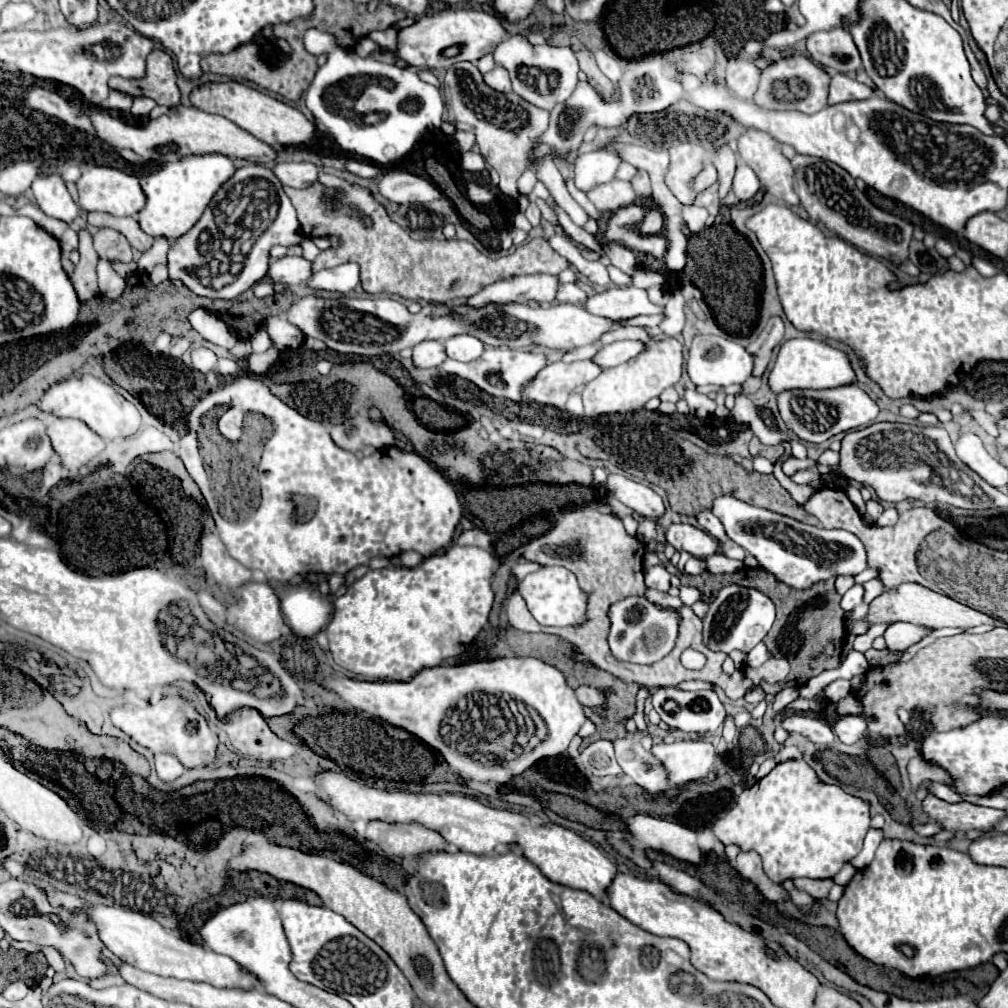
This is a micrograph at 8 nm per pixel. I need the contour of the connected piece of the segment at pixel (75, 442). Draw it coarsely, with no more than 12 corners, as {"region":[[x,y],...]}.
{"region":[[55,417],[47,435],[67,469],[81,469],[105,441],[79,419]]}

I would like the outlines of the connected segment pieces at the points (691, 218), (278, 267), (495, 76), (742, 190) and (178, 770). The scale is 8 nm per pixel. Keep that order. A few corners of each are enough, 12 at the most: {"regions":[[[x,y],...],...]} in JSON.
{"regions":[[[697,205],[685,207],[691,233],[703,231],[709,211]],[[285,255],[271,263],[269,279],[283,285],[307,283],[313,261]],[[497,65],[484,74],[485,83],[495,91],[511,91],[505,67]],[[739,161],[733,193],[741,201],[761,191],[757,175]],[[155,755],[157,775],[173,781],[185,773],[175,755]]]}

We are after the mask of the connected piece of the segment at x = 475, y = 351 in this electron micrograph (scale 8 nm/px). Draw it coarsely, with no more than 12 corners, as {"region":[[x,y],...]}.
{"region":[[473,335],[445,341],[447,355],[457,361],[475,361],[485,345]]}

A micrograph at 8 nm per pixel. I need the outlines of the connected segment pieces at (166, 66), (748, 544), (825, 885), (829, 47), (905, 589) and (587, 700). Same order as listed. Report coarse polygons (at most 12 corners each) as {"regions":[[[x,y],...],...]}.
{"regions":[[[151,53],[141,79],[111,77],[109,87],[175,107],[181,99],[173,61]],[[731,495],[711,511],[737,545],[795,589],[867,569],[849,531]],[[795,879],[795,887],[823,899],[833,879]],[[843,27],[811,33],[815,63],[853,75],[859,51]],[[919,583],[869,605],[869,623],[929,629],[1003,625]],[[589,685],[575,689],[583,707],[603,709],[611,689],[595,689]]]}

